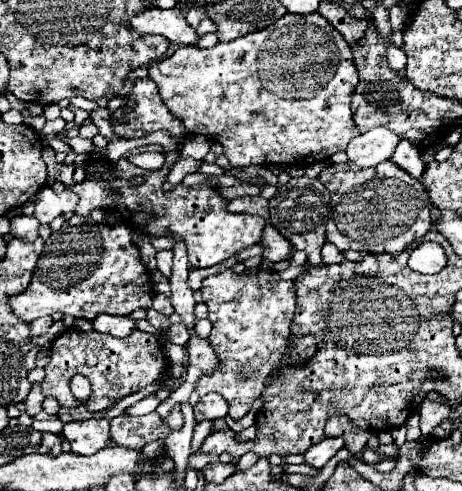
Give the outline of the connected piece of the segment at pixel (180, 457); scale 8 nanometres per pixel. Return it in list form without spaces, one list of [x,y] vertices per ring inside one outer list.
[[[182,403],[182,415],[184,415],[184,425],[178,431],[172,431],[166,437],[164,443],[164,451],[176,461],[176,473],[182,473],[186,469],[188,457],[190,457],[190,441],[192,441],[192,433],[194,433],[194,415],[192,415],[192,407],[188,403]]]

